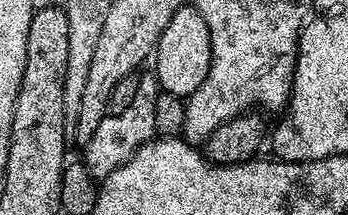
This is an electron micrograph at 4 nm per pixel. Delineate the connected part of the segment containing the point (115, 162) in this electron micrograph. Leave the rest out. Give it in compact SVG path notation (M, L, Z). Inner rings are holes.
M152 73L141 74L139 80L138 90L134 92L134 101L130 101L130 105L127 109L122 109L122 113L109 113L102 117L98 129L94 129L94 137L90 137L88 144L83 146L83 166L96 181L107 179L108 175L114 173L114 169L124 166L143 143L151 143L156 135L154 108L161 93L160 82Z

